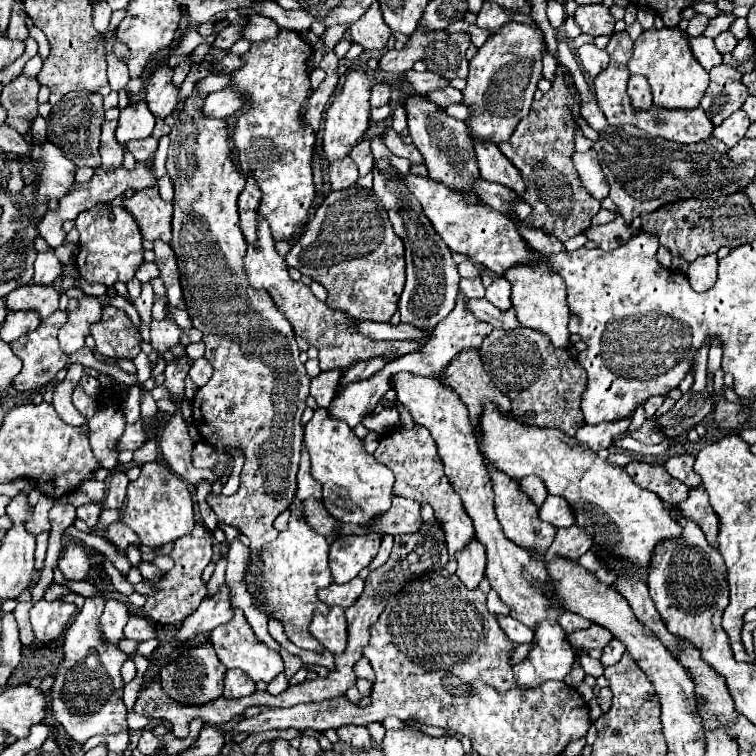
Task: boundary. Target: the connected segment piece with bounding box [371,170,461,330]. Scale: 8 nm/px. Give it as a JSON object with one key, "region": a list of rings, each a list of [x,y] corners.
{"region":[[[379,170],[371,172],[373,172],[373,190],[379,196],[381,204],[385,206],[389,220],[395,228],[395,234],[399,234],[399,238],[405,244],[407,282],[399,298],[401,322],[433,330],[455,308],[461,278],[457,272],[457,264],[451,258],[451,250],[443,246],[443,240],[439,238],[439,234],[435,234],[435,228],[431,226],[431,222],[427,222],[427,216],[423,214],[419,200],[407,190],[407,186],[403,186],[399,178],[387,178],[385,174],[379,174]]]}

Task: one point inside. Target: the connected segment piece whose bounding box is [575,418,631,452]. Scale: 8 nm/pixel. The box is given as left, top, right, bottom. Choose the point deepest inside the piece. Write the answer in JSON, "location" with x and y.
{"location":[595,437]}

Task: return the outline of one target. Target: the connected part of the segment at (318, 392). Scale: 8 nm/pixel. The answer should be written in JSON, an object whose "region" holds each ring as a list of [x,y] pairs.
{"region":[[[331,370],[331,372],[321,372],[311,380],[311,396],[321,408],[327,408],[331,400],[335,398],[335,388],[339,386],[339,376],[341,370]]]}

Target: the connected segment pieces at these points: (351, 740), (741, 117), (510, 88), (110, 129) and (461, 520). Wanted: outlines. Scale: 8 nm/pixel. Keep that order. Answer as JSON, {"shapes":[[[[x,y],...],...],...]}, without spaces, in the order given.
{"shapes":[[[[341,726],[337,730],[337,734],[343,742],[347,742],[353,748],[359,748],[359,750],[369,750],[373,746],[373,740],[369,736],[367,726]]],[[[739,108],[735,114],[731,114],[729,118],[725,118],[723,124],[715,126],[713,136],[719,138],[719,140],[723,140],[727,144],[727,148],[731,148],[731,146],[735,146],[745,136],[747,128],[749,128],[749,118],[747,118],[745,110]]],[[[511,22],[495,36],[489,36],[479,48],[475,58],[469,62],[467,86],[463,90],[463,104],[471,110],[467,126],[473,138],[485,138],[495,144],[511,138],[515,126],[531,108],[533,92],[541,78],[543,44],[543,32],[539,28]]],[[[103,122],[103,134],[101,134],[101,168],[103,170],[117,170],[123,166],[123,152],[125,148],[119,146],[119,142],[115,140],[115,126],[117,122]]],[[[415,426],[413,430],[395,428],[393,432],[389,432],[387,436],[381,438],[381,444],[373,456],[377,458],[377,462],[381,462],[393,470],[393,474],[395,474],[393,494],[395,496],[411,498],[415,502],[427,502],[433,506],[435,518],[439,522],[443,522],[449,556],[463,550],[463,546],[467,546],[467,542],[471,542],[471,538],[475,538],[473,522],[471,522],[469,514],[465,512],[461,498],[455,494],[453,486],[449,484],[449,480],[443,472],[443,462],[437,454],[437,444],[431,438],[431,432],[427,428],[423,428],[423,426]]]]}

